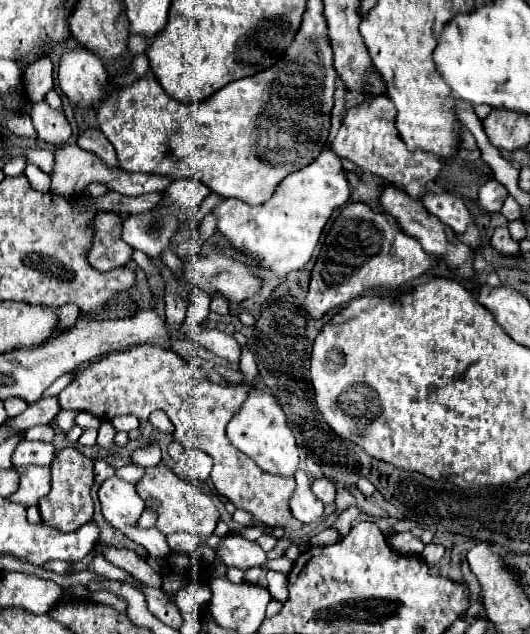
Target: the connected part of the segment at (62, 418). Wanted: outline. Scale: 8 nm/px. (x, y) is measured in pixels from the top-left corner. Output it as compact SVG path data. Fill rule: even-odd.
M61 409L55 417L57 425L63 431L69 431L74 426L74 419L80 413L76 410L63 410Z

